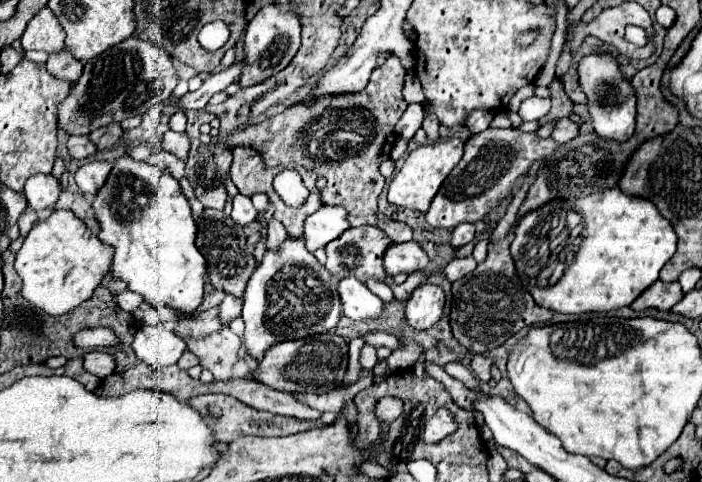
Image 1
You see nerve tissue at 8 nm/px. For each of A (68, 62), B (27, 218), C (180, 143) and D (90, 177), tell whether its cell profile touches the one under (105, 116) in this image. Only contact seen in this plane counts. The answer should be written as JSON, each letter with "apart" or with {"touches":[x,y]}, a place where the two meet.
{"A":{"touches":[80,75]},"B":"apart","C":"apart","D":"apart"}

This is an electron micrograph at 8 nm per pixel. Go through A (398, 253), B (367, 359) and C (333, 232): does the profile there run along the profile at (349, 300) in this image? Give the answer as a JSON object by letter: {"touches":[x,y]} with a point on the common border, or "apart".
{"A":"apart","B":"apart","C":"apart"}

